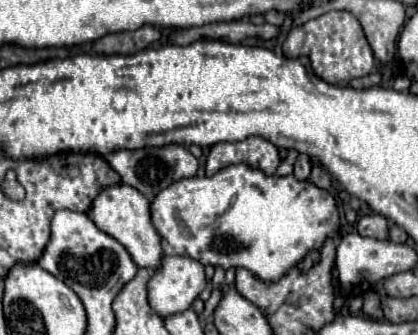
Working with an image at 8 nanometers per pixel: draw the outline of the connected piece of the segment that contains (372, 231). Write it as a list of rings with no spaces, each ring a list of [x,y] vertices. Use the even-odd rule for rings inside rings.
[[[369,214],[357,220],[357,232],[361,236],[369,236],[369,238],[377,238],[377,240],[385,240],[389,226],[387,226],[387,218],[379,216],[379,214]]]

